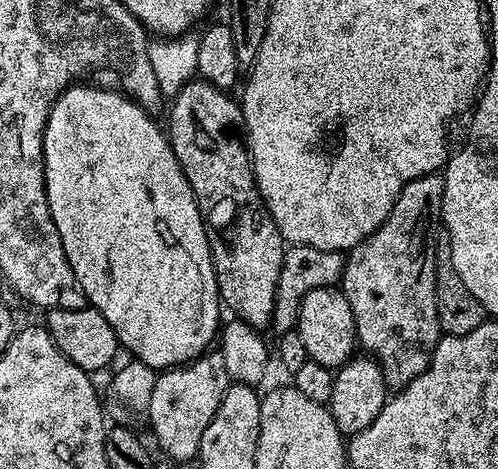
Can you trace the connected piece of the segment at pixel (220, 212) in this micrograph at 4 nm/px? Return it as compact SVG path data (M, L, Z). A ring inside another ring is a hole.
M191 80L184 84L184 88L180 88L178 94L173 95L170 106L170 126L168 125L168 137L170 147L176 156L176 160L180 164L180 168L184 172L186 179L190 181L192 192L196 196L196 204L200 208L202 218L206 222L206 235L210 241L210 255L212 256L212 264L216 272L216 280L218 281L218 297L230 310L235 310L237 317L241 321L246 322L250 326L266 328L270 326L270 317L272 316L272 308L276 304L276 284L278 277L282 271L282 259L284 257L284 239L282 233L276 228L276 224L272 220L272 216L268 212L266 205L262 203L262 197L258 191L258 186L254 182L254 164L250 160L250 152L244 137L244 127L242 125L242 108L237 97L233 98L233 93L221 90L219 86L213 86L211 82L203 82L201 80Z

